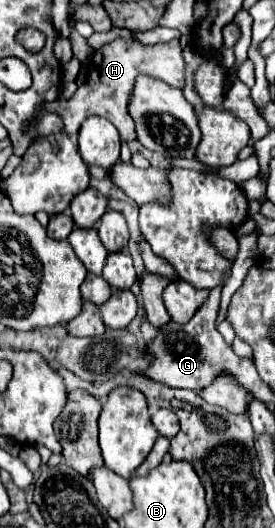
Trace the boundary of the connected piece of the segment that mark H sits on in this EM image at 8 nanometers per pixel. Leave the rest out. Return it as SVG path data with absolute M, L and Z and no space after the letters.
M117 37L115 41L103 45L99 51L93 53L93 61L91 61L91 67L89 67L89 73L87 73L87 81L75 91L75 95L71 99L59 97L57 101L49 103L49 111L61 117L63 131L67 135L75 135L79 131L79 125L87 117L99 115L99 117L113 121L113 125L117 127L123 141L133 141L135 139L135 127L133 127L133 121L127 113L127 103L129 103L131 89L133 89L137 75L157 77L157 79L163 79L165 83L169 83L173 87L181 89L185 85L185 81L183 81L185 61L183 61L183 55L181 55L179 41L173 39L173 41L167 41L167 43L143 45L139 41Z

